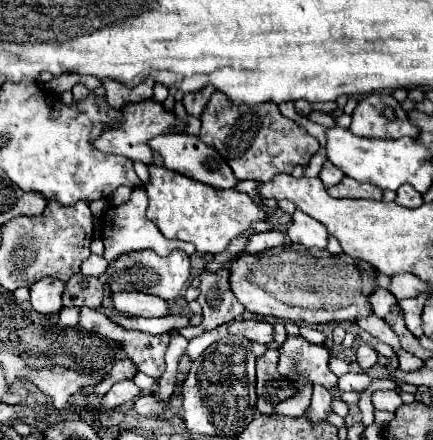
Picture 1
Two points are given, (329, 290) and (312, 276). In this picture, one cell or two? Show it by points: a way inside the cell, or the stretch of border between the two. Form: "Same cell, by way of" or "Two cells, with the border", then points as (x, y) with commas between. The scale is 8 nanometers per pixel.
Same cell, by way of (323, 283)

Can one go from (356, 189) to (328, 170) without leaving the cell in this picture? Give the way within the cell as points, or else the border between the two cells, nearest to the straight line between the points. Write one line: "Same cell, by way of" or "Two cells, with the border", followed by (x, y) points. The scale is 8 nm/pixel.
Two cells, with the border (327, 189), (331, 188), (331, 186), (336, 186), (337, 184), (340, 184), (341, 180), (343, 180), (345, 176)

